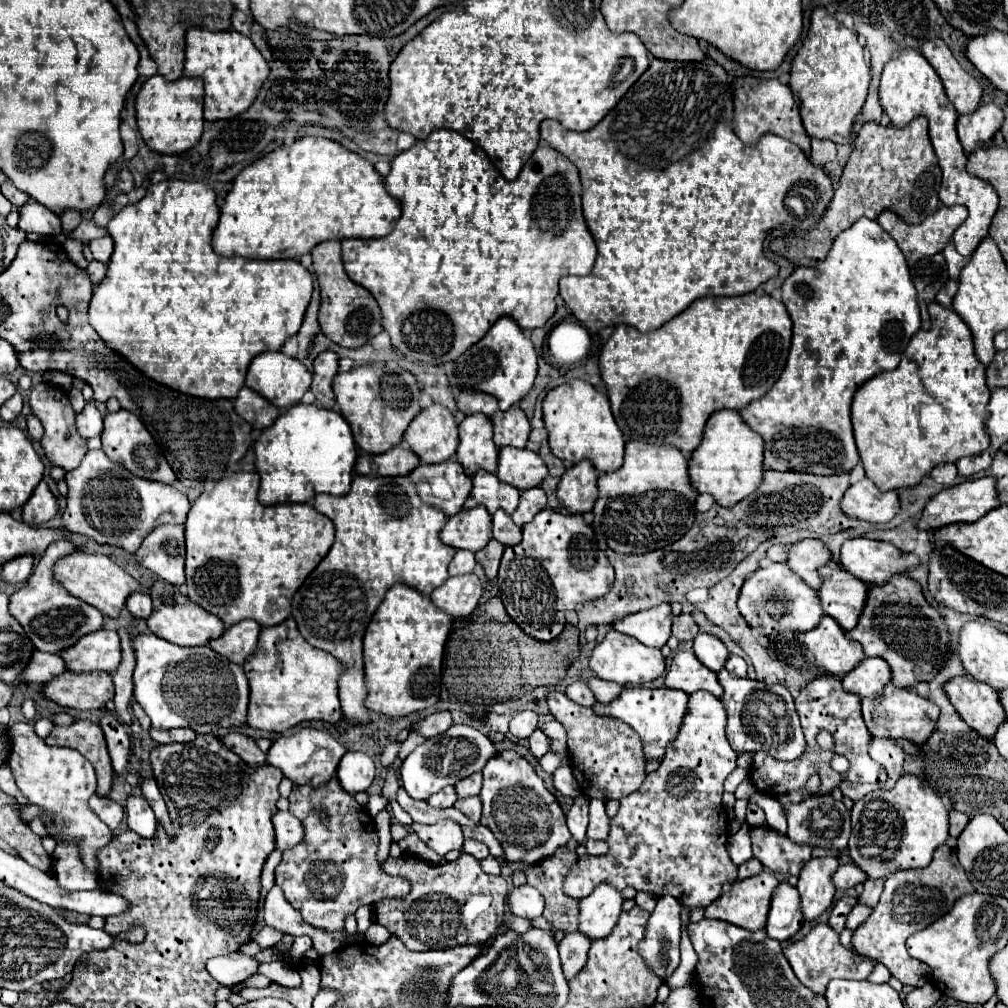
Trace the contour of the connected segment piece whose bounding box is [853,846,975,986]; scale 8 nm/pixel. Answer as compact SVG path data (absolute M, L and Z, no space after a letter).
M939 846L935 850L933 862L927 868L897 872L885 880L879 904L853 934L853 950L885 964L891 974L903 984L923 986L931 982L931 970L917 958L909 956L909 952L905 950L905 940L945 916L953 908L955 900L973 892L975 890L965 870L961 870L961 864L957 862L957 852L953 852L953 848L949 846Z

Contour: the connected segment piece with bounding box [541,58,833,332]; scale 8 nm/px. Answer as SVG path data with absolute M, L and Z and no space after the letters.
M655 58L647 72L627 90L627 94L619 100L619 104L591 130L587 132L573 132L567 130L557 120L543 120L541 122L541 140L545 140L551 148L559 150L571 162L579 168L581 184L583 184L583 214L587 220L587 226L597 242L597 260L593 270L587 276L565 276L559 282L559 294L563 296L565 304L571 308L573 316L583 322L591 332L597 332L605 326L619 326L619 324L631 324L639 332L651 332L681 314L691 302L703 296L739 296L745 292L753 292L759 284L767 282L769 278L775 278L779 272L779 266L769 260L763 254L763 240L767 232L779 224L801 220L803 226L811 228L815 222L823 216L827 210L831 196L833 196L833 182L823 166L815 166L805 152L777 136L777 134L763 134L757 144L745 146L735 130L733 130L733 88L729 82L727 72L711 58L705 58L703 62L673 62L673 60L661 60Z

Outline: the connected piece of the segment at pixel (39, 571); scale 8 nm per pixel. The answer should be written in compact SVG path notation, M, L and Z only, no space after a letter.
M61 540L49 546L49 550L41 556L41 560L35 564L31 578L23 588L19 588L9 602L11 614L17 618L17 622L23 626L31 642L35 644L37 650L41 652L51 652L51 654L61 654L63 650L71 648L73 644L79 642L85 634L97 632L103 628L103 614L93 608L91 604L71 596L61 582L55 580L55 564L67 554L73 554L81 548L75 548L69 540Z

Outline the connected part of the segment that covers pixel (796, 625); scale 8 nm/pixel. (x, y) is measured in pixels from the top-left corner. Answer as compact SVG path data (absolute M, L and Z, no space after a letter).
M771 564L753 572L741 588L737 606L743 618L749 622L749 626L757 628L763 636L785 630L805 632L817 626L817 622L823 616L821 604L817 604L815 590L809 588L801 578L797 578L797 574L793 574L787 564Z

